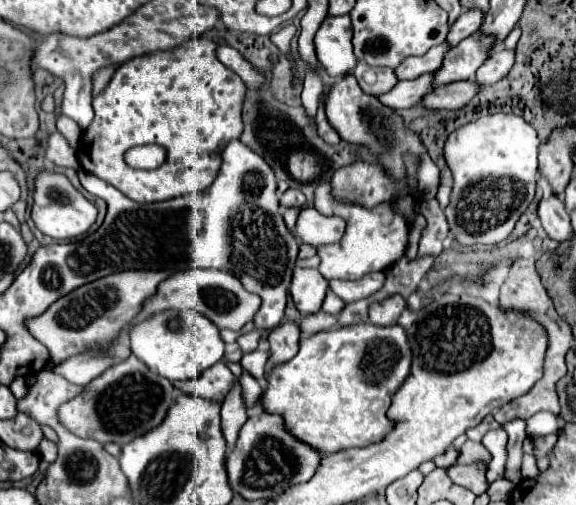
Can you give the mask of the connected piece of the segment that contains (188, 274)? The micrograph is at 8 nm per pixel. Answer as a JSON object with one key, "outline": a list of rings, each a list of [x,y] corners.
{"outline":[[[194,267],[194,269],[176,273],[176,275],[168,277],[166,281],[162,281],[156,295],[144,301],[142,311],[136,315],[136,319],[130,325],[136,325],[138,321],[148,319],[148,317],[168,311],[168,309],[176,309],[176,311],[194,309],[194,311],[202,313],[204,317],[208,317],[218,329],[240,331],[248,321],[252,321],[258,307],[260,307],[260,297],[256,297],[254,293],[248,293],[232,273]]]}

